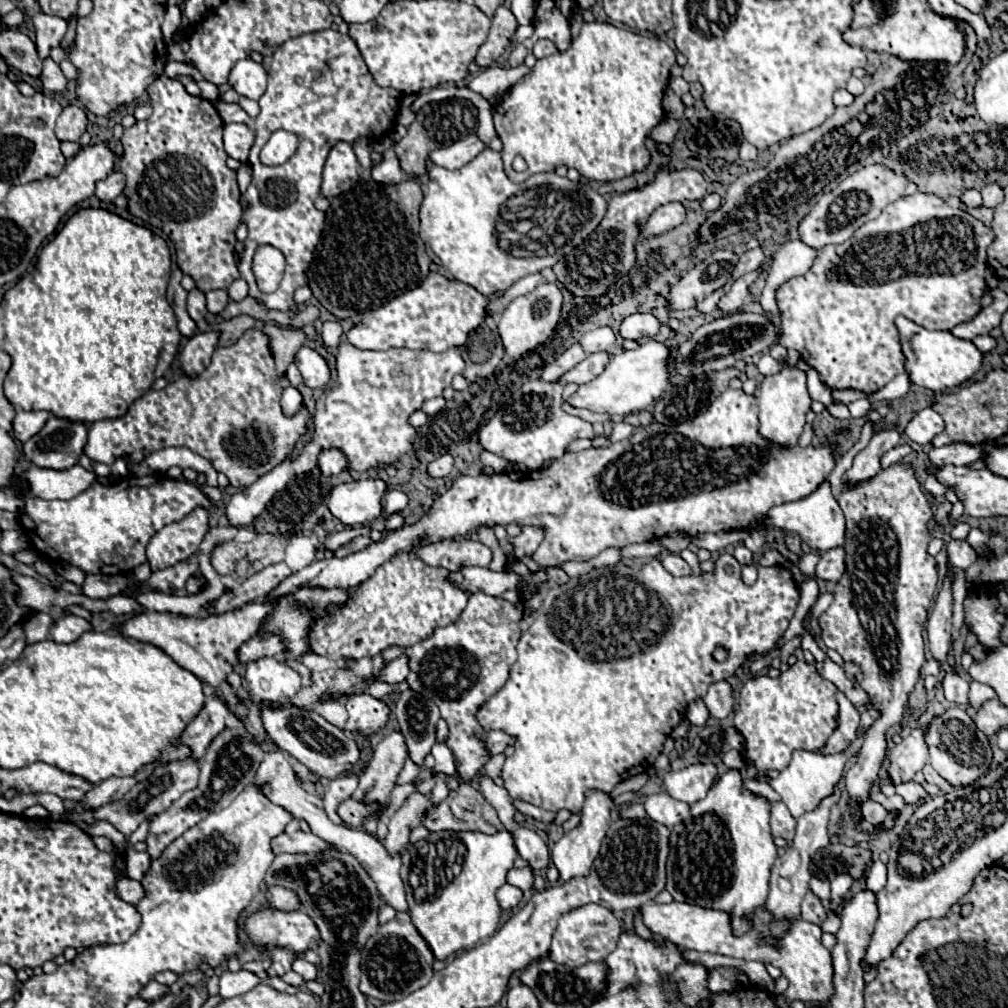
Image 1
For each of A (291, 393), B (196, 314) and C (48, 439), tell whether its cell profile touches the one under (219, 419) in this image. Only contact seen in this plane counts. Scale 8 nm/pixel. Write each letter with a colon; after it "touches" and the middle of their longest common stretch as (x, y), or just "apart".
A: touches (288, 413)
B: apart
C: touches (87, 438)

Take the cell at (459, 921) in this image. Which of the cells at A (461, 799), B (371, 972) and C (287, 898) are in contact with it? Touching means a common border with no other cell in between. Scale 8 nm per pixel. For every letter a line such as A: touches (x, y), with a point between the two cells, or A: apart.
A: touches (468, 830)
B: touches (421, 935)
C: apart

